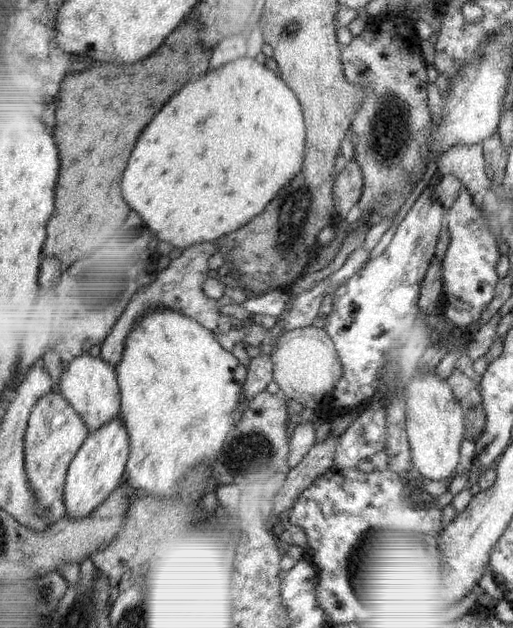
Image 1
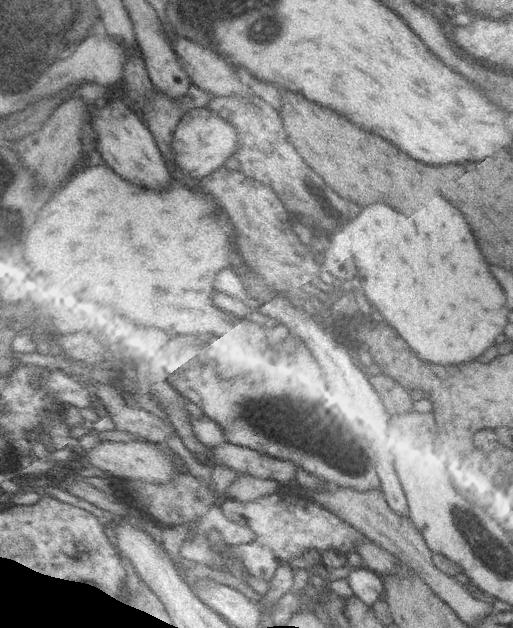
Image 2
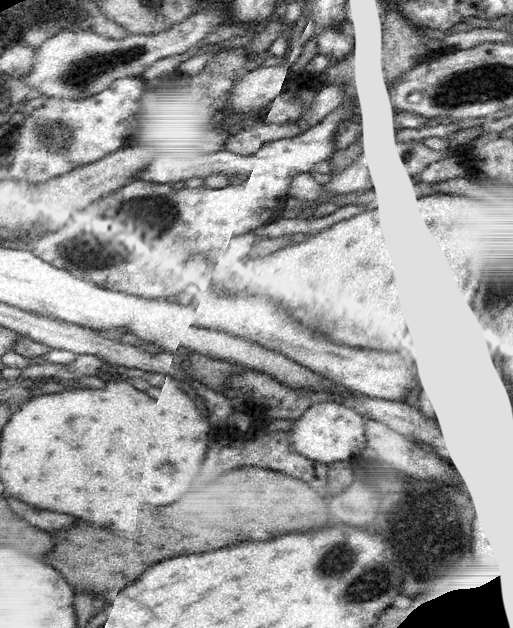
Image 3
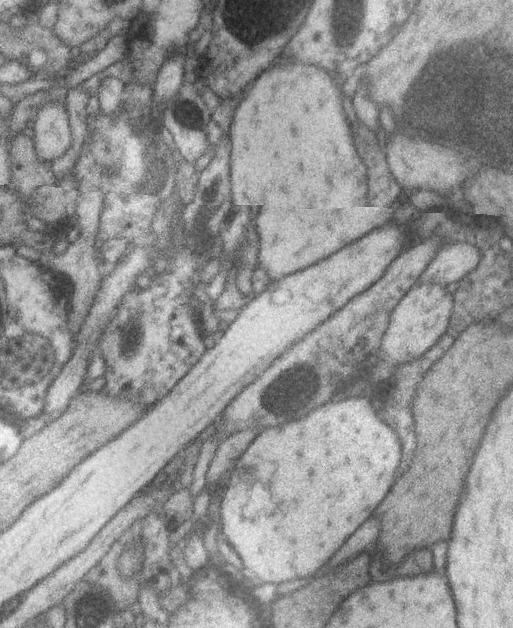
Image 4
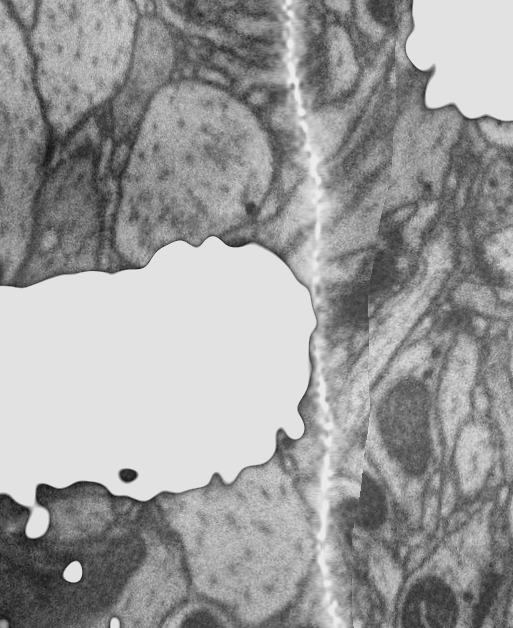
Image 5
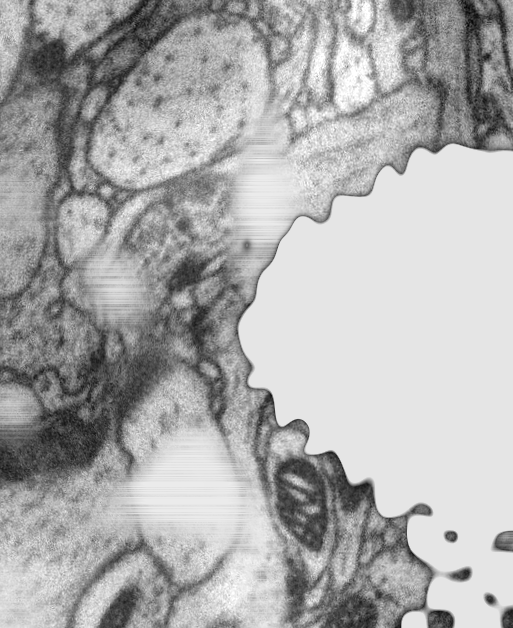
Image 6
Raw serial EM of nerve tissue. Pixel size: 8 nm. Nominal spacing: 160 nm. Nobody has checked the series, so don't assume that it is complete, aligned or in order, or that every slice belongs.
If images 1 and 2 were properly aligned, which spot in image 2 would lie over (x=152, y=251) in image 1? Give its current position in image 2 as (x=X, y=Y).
(x=324, y=240)

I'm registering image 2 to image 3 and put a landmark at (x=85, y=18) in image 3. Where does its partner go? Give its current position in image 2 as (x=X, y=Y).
(x=187, y=608)

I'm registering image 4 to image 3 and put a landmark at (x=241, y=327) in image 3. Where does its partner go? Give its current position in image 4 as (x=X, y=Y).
(x=285, y=329)

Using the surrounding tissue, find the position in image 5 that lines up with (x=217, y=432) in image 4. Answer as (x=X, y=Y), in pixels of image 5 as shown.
(x=293, y=217)

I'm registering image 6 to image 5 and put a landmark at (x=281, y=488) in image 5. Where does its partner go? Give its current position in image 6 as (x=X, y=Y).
(x=212, y=422)

